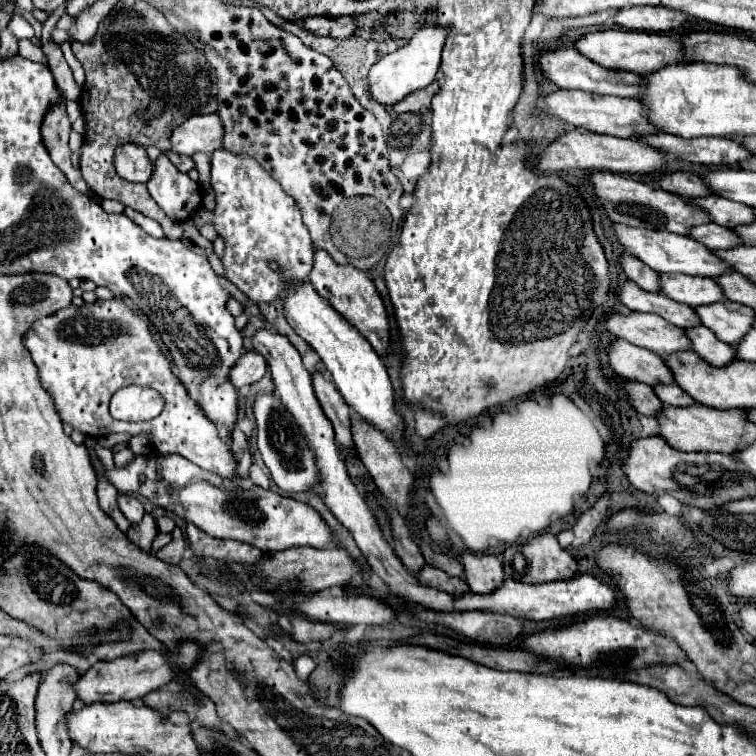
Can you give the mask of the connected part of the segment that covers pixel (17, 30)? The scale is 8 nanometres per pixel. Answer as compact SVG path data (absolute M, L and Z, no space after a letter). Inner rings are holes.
M14 14L12 16L12 20L10 20L10 24L8 24L8 30L20 40L20 38L28 38L28 40L32 40L34 38L34 28L20 16L20 14Z

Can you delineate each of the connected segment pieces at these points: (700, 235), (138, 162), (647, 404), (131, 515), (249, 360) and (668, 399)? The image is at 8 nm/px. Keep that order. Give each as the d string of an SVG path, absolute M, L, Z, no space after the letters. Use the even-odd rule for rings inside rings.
M700 224L692 226L688 236L700 244L704 244L710 250L720 250L720 248L734 248L742 242L738 242L738 236L730 232L728 228L722 228L718 224Z
M136 144L118 146L114 152L114 166L116 172L128 182L148 182L152 174L152 164L146 150Z
M636 380L624 382L624 392L628 396L628 404L644 416L654 416L654 410L658 410L658 406L662 406L662 402L658 402L658 398L654 398L650 386L646 386L642 382L636 382Z
M120 494L120 496L118 496L118 508L122 510L122 514L124 514L132 524L140 522L142 516L144 516L144 508L142 508L142 504L138 502L136 496Z
M244 352L240 358L238 358L238 362L234 364L234 368L230 370L230 384L234 386L234 388L242 388L242 386L248 386L248 384L254 384L254 382L258 382L262 376L264 376L264 372L266 372L266 358L264 356L260 356L258 352L254 352L254 354L248 354L248 352Z
M656 384L652 390L664 404L670 404L670 406L690 406L690 404L694 404L694 400L688 394L684 394L684 390L676 384Z

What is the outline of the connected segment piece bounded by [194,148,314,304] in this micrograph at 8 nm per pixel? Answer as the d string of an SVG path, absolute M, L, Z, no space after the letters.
M224 148L216 150L212 154L212 188L216 192L216 210L206 212L204 216L196 216L194 224L197 230L204 224L212 224L218 236L224 238L226 250L222 262L226 268L226 276L240 292L244 292L256 304L276 300L284 290L284 282L280 280L280 272L270 270L270 262L278 262L282 266L282 272L292 280L308 280L308 272L314 264L312 240L306 226L302 224L300 210L296 202L282 190L282 186L266 170L262 170L262 166L254 158L246 154L232 154Z

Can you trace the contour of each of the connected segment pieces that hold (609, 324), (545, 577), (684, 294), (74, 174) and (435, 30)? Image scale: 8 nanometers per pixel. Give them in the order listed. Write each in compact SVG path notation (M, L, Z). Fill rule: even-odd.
M612 312L606 316L604 322L610 334L624 338L636 346L648 348L658 356L666 356L666 354L690 348L690 342L686 342L684 330L676 328L674 324L668 324L664 318L656 314Z
M554 534L534 536L526 544L514 544L504 550L506 576L526 584L570 580L578 574L578 564L570 552L562 550ZM524 556L526 566L514 568L514 558Z
M660 274L660 294L692 308L724 300L722 290L718 290L712 278L694 278L688 274Z
M52 108L42 124L42 138L44 138L44 144L54 160L56 166L62 168L62 172L66 174L68 182L84 192L84 194L90 194L90 188L88 184L84 182L80 170L76 170L70 162L70 148L69 148L69 136L72 131L72 124L68 122L68 116L64 112L64 108Z
M424 26L422 30L418 30L410 38L408 44L404 44L402 48L380 58L372 66L370 78L368 78L370 92L372 92L374 100L384 104L384 106L394 106L396 102L400 102L408 94L432 84L436 80L436 72L440 68L440 54L442 54L446 36L448 36L448 30L444 30L442 26Z

